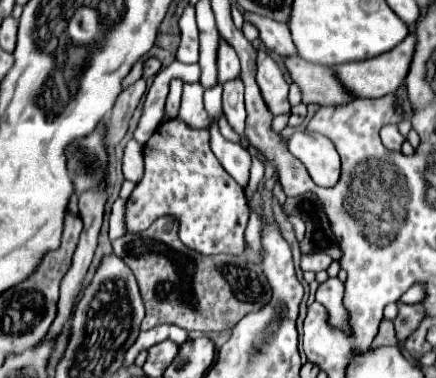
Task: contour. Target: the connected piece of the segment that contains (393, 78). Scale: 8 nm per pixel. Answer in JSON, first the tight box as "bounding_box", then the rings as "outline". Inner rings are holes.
{"bounding_box":[334,35,416,99],"outline":[[[408,35],[400,45],[396,45],[390,53],[382,53],[382,57],[374,57],[370,61],[354,61],[350,65],[334,65],[334,73],[338,73],[338,81],[346,83],[346,89],[354,93],[354,97],[364,99],[364,97],[384,97],[388,93],[394,93],[402,83],[404,77],[410,69],[412,53],[416,45],[416,35]]]}

